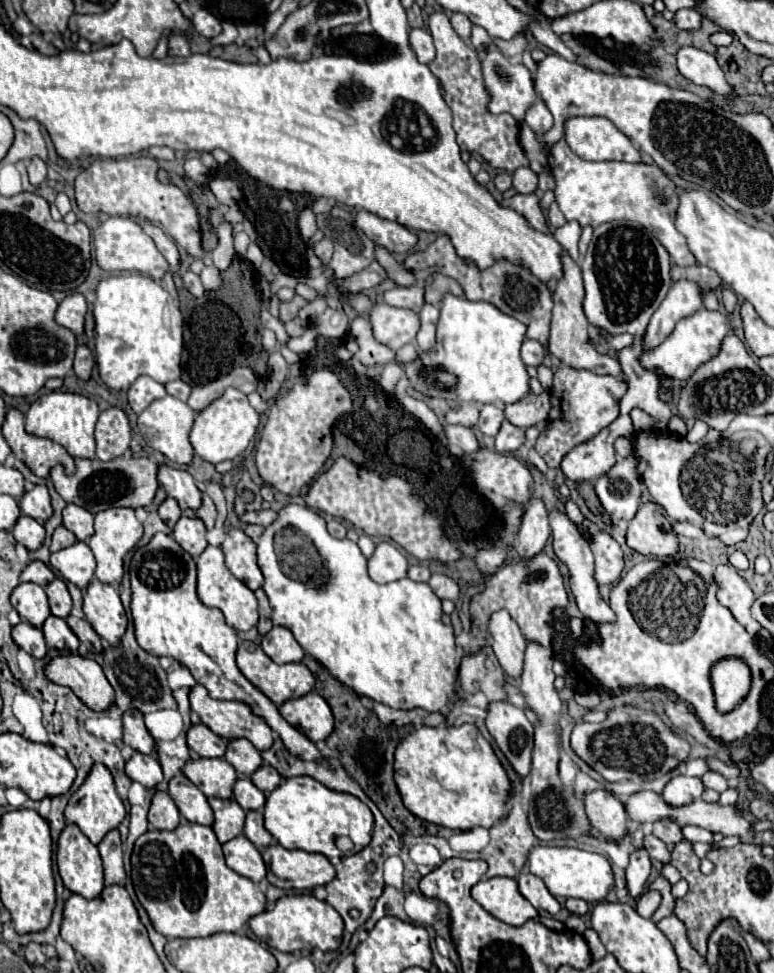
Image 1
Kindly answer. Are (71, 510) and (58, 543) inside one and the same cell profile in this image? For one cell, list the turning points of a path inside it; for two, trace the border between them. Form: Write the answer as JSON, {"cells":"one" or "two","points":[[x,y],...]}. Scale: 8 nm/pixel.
{"cells":"two","points":[[62,525],[65,526],[67,530],[70,530],[73,534],[75,534],[75,538],[77,538],[78,541]]}

